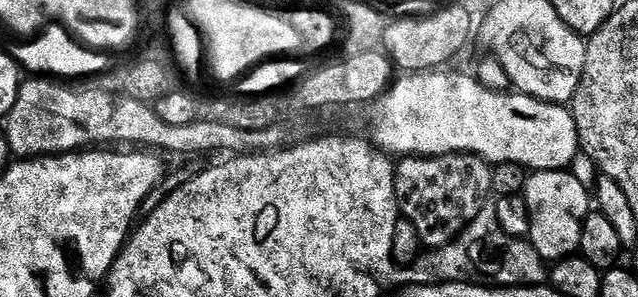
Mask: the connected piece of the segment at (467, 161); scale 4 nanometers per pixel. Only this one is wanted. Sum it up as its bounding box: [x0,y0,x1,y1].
[394,154,485,248]

